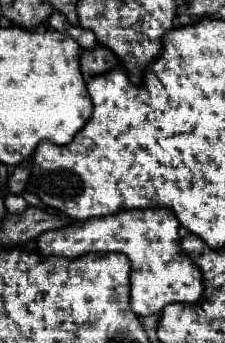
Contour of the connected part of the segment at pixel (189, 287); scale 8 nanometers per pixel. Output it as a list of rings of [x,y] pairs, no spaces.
[[[147,208],[147,210],[121,210],[111,216],[101,218],[89,218],[79,222],[79,226],[67,226],[61,230],[49,230],[43,232],[37,240],[37,252],[39,256],[63,256],[69,260],[81,258],[89,252],[123,252],[131,262],[130,275],[130,306],[137,316],[149,316],[155,312],[161,312],[171,302],[197,302],[203,296],[203,276],[201,270],[189,260],[185,260],[181,244],[179,244],[179,222],[175,220],[175,214],[167,208]]]

